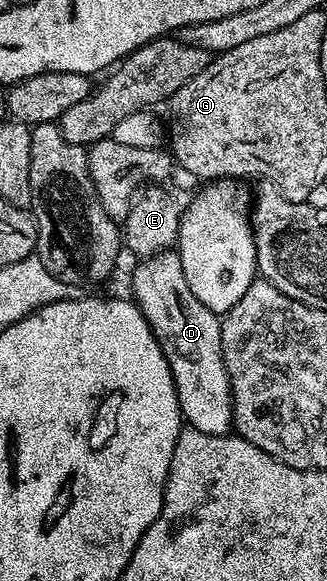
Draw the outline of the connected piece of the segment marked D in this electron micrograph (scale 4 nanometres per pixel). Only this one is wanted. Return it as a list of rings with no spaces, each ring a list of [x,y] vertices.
[[[179,252],[156,253],[139,264],[132,273],[131,296],[154,335],[160,338],[164,358],[174,375],[180,416],[197,433],[225,436],[233,428],[232,388],[222,359],[221,318],[194,299],[194,291],[184,278]]]

